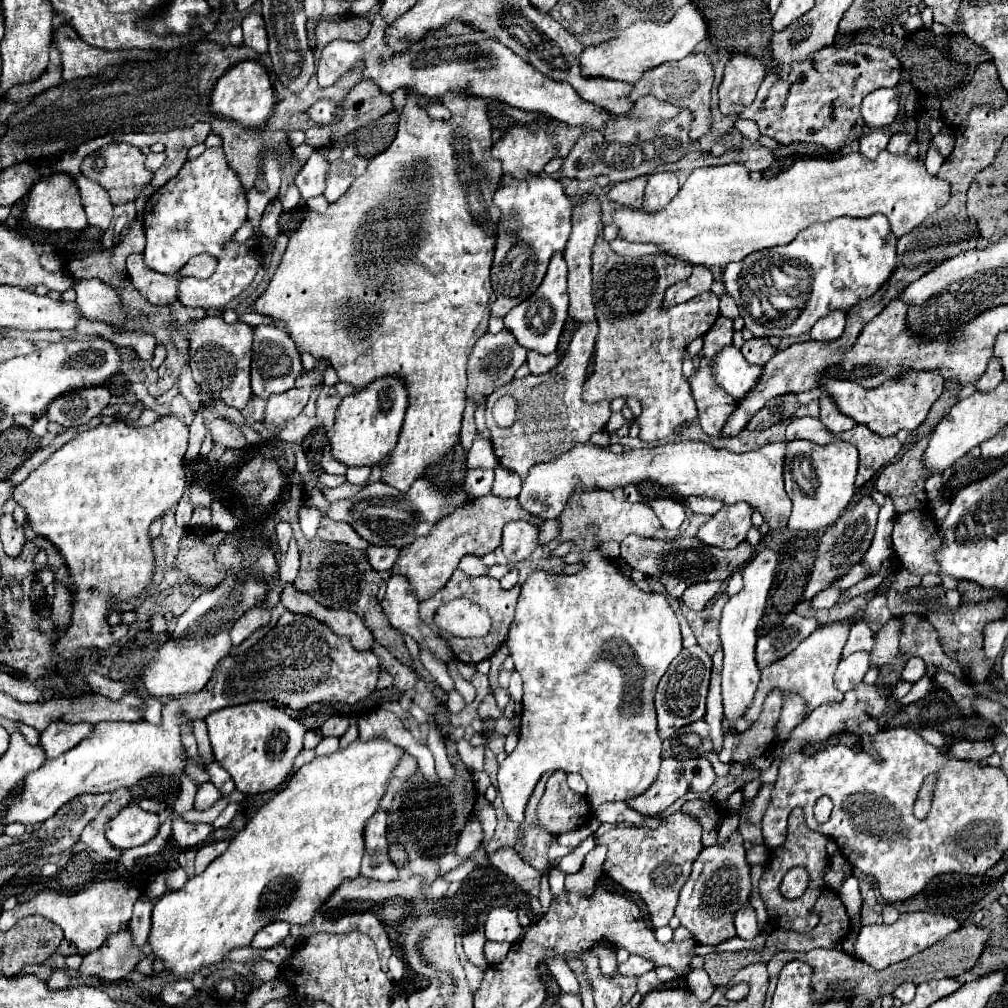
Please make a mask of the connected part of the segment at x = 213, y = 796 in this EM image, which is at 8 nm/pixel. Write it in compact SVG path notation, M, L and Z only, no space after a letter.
M202 783L198 793L196 793L196 799L194 799L194 809L196 811L204 811L204 809L208 809L218 799L220 799L218 789L212 783Z

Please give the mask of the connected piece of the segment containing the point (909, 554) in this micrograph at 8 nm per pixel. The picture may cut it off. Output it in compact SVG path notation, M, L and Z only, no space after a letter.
M908 511L896 515L892 549L908 573L938 573L936 561L932 559L936 547L940 547L940 537L934 519L928 513Z

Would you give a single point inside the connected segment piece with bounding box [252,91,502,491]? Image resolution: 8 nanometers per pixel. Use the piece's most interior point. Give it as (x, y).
(414, 305)

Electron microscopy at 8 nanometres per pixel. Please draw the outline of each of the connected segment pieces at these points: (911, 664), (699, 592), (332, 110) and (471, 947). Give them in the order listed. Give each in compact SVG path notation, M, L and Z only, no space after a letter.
M912 657L912 659L908 659L908 663L906 663L906 667L904 667L904 671L902 671L902 679L904 681L912 681L912 683L916 683L920 677L924 677L926 675L926 665L924 665L924 659L920 659L920 657Z
M706 581L706 583L694 583L692 587L688 587L684 591L684 605L694 609L694 611L702 611L706 607L706 603L718 593L720 589L720 581Z
M322 99L306 109L308 116L316 123L327 125L334 121L338 107L331 100Z
M482 927L470 931L464 937L464 953L480 971L486 971L486 967L490 967L488 959L484 957L484 943L486 943L486 939L484 939L484 933L482 933Z

